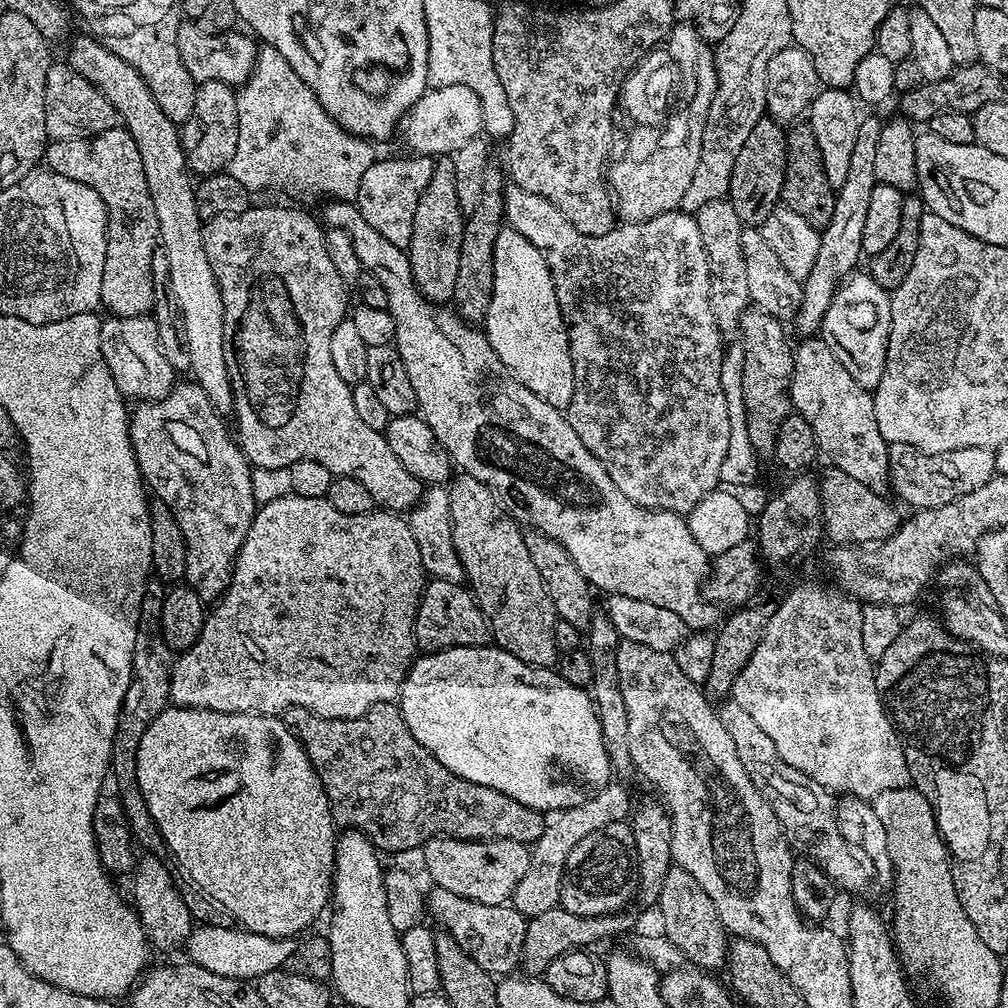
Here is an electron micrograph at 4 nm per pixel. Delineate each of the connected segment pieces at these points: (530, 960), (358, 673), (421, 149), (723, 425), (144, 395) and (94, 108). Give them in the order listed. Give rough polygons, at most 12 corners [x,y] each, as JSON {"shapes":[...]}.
{"shapes":[[[564,906],[528,920],[520,951],[528,978],[567,952],[636,924],[632,910],[579,916]],[[256,509],[171,703],[353,720],[395,701],[407,519]],[[429,87],[402,121],[409,153],[448,158],[484,132],[478,94]],[[512,186],[568,326],[566,415],[622,494],[717,491],[726,349],[700,223],[601,236]],[[105,319],[100,349],[129,401],[177,383],[155,319]],[[67,62],[44,83],[49,141],[121,123],[112,103]]]}

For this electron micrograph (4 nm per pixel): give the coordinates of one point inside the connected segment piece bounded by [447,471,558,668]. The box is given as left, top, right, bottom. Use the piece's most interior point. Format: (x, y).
(506, 584)

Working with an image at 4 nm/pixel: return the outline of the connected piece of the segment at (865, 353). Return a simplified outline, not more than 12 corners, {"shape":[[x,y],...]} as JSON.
{"shape":[[871,275],[836,289],[819,335],[858,386],[882,382],[892,298]]}

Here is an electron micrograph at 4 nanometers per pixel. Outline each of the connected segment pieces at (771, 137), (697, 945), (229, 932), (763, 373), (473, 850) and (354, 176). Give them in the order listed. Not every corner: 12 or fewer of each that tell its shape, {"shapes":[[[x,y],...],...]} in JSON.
{"shapes":[[[760,120],[730,174],[726,199],[741,225],[781,203],[785,131]],[[673,866],[658,901],[662,935],[716,974],[725,932],[706,890]],[[193,927],[193,965],[255,982],[285,967],[291,939]],[[761,308],[740,316],[746,431],[772,454],[793,411],[793,347]],[[434,836],[422,845],[432,884],[507,905],[529,845]],[[271,50],[239,85],[244,188],[355,201],[373,145]]]}

